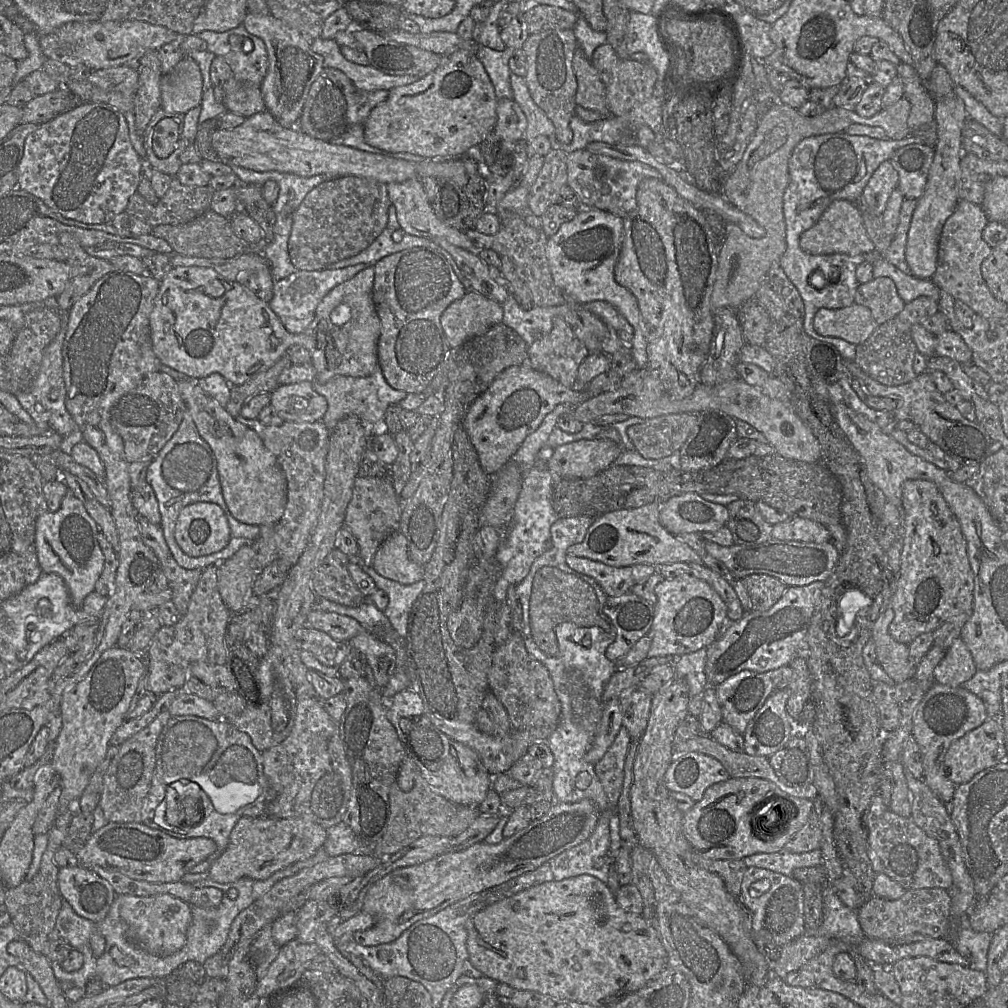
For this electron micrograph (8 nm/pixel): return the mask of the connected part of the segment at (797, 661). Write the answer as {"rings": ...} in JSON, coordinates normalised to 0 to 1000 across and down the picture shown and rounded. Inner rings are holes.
{"rings":[[[789,652],[783,662],[785,663],[786,671],[781,682],[783,685],[781,706],[786,715],[791,715],[798,699],[806,692],[807,676],[798,652]]]}

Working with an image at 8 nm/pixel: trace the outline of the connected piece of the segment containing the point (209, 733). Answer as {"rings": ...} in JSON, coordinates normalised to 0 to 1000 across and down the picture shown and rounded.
{"rings":[[[192,709],[172,710],[167,714],[166,718],[161,723],[161,725],[157,731],[156,738],[155,738],[155,760],[154,760],[152,772],[151,772],[151,778],[150,778],[148,787],[147,787],[146,791],[144,792],[144,796],[142,798],[142,801],[140,803],[140,816],[142,816],[145,819],[150,820],[152,822],[159,823],[159,824],[161,824],[171,830],[185,832],[187,830],[182,829],[180,824],[178,823],[178,821],[183,820],[183,819],[179,819],[179,820],[174,819],[174,818],[169,817],[166,814],[165,796],[163,794],[164,789],[165,789],[166,780],[175,776],[175,775],[179,775],[180,773],[185,773],[188,776],[195,777],[199,781],[199,783],[206,789],[213,804],[218,808],[229,808],[229,807],[232,807],[235,804],[237,804],[239,801],[242,801],[246,798],[247,798],[247,800],[253,799],[256,794],[256,790],[260,786],[266,787],[266,783],[267,783],[266,775],[265,775],[265,773],[262,769],[262,766],[261,766],[260,748],[251,739],[249,732],[246,728],[238,725],[233,720],[231,720],[229,717],[224,715],[223,713],[216,713],[216,714],[211,715],[211,714],[206,714],[206,713],[192,710]]]}

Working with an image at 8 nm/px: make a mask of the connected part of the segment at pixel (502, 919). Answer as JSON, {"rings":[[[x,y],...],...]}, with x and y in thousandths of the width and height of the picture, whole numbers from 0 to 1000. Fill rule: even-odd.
{"rings":[[[577,867],[557,874],[549,873],[528,879],[506,890],[486,897],[466,910],[462,914],[461,919],[463,923],[465,953],[480,968],[495,975],[503,976],[513,982],[534,984],[549,991],[552,995],[570,993],[585,996],[590,999],[602,999],[639,979],[642,974],[662,959],[662,945],[650,922],[640,914],[637,908],[623,906],[617,902],[602,877],[583,867]]]}

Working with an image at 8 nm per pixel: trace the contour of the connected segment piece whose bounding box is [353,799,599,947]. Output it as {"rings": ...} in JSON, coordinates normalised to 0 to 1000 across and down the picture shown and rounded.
{"rings":[[[584,793],[570,797],[550,796],[540,810],[527,814],[520,822],[494,837],[478,834],[415,858],[393,862],[365,883],[359,904],[370,910],[371,918],[365,923],[352,925],[350,934],[369,939],[394,933],[414,914],[426,911],[468,887],[531,863],[556,846],[574,838],[588,826],[593,812],[594,805]]]}

